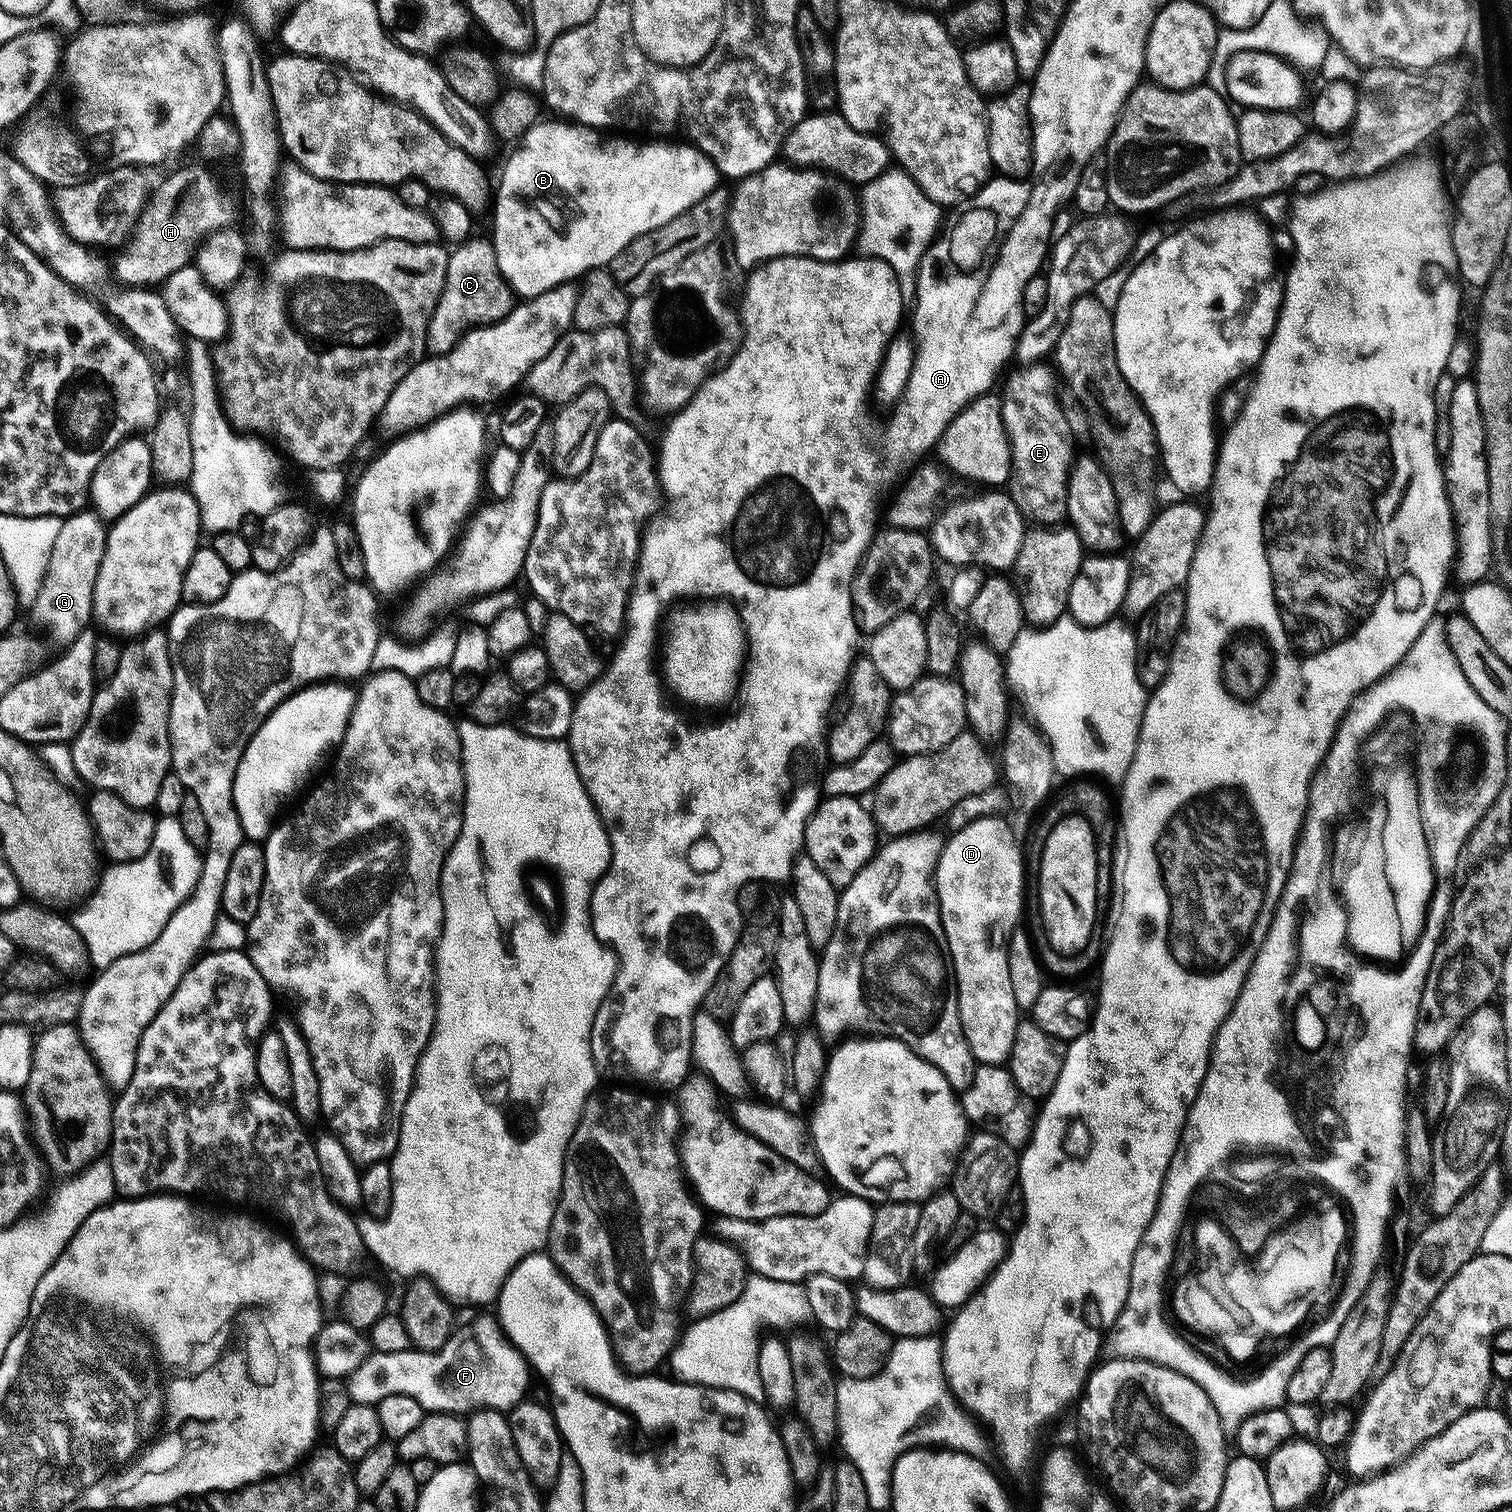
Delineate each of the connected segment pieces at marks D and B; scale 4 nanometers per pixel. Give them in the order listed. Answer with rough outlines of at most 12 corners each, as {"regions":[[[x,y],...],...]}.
{"regions":[[[1003,815],[953,831],[936,862],[962,1030],[1003,1065],[1022,1019],[1008,938],[1025,853]],[[541,119],[494,188],[520,298],[717,187],[688,142]]]}

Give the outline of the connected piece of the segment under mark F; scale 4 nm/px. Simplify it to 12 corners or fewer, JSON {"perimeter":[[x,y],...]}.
{"perimeter":[[495,1319],[476,1348],[373,1351],[353,1401],[390,1394],[430,1412],[507,1413],[530,1369]]}

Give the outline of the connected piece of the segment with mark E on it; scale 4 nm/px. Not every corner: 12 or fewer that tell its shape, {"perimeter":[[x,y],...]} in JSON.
{"perimeter":[[1019,367],[1000,405],[1012,501],[1029,521],[1068,514],[1074,451],[1053,369]]}

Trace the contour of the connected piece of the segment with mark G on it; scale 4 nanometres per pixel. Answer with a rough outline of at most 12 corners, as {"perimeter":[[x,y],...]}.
{"perimeter":[[60,521],[30,612],[71,644],[93,619],[109,525]]}

